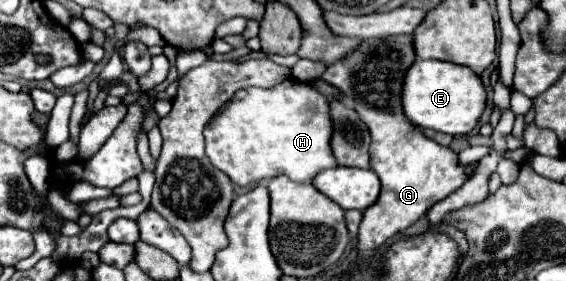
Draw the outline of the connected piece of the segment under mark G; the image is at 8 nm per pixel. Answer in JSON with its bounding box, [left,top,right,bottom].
[320,36,470,258]

